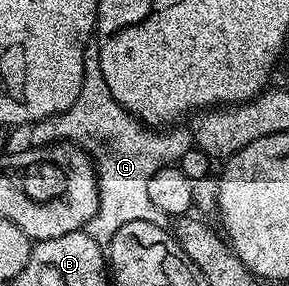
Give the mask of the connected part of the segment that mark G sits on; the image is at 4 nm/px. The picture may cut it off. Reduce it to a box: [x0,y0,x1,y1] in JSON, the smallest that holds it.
[27,42,191,246]

